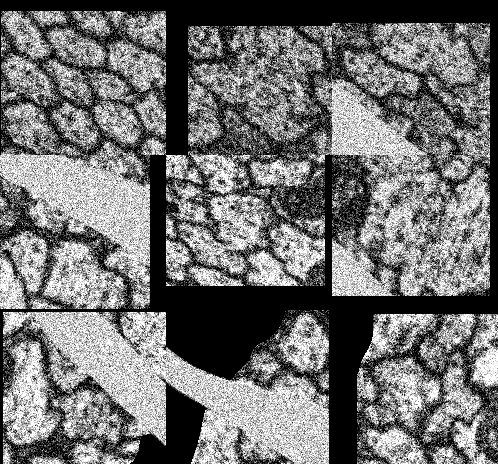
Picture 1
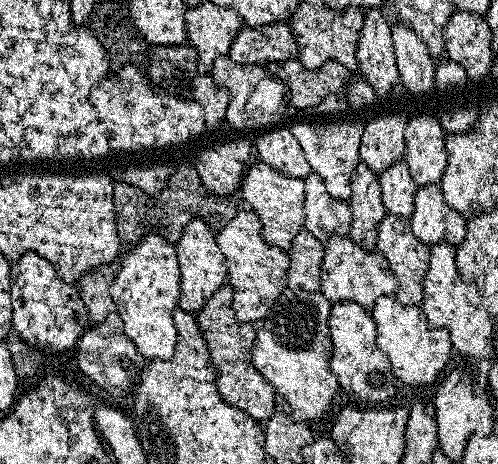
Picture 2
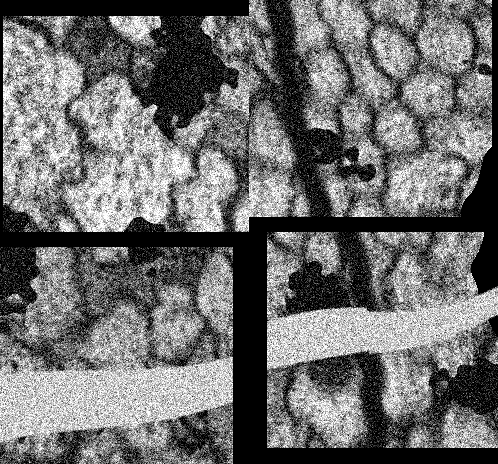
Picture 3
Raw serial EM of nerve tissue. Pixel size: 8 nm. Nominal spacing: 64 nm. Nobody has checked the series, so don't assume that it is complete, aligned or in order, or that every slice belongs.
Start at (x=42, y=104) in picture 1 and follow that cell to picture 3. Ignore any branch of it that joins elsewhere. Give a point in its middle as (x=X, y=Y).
(x=374, y=88)

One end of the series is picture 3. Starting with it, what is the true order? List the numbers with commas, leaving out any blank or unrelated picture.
3, 2, 1

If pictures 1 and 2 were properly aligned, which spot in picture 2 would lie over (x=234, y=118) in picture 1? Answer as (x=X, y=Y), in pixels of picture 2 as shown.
(x=123, y=203)

